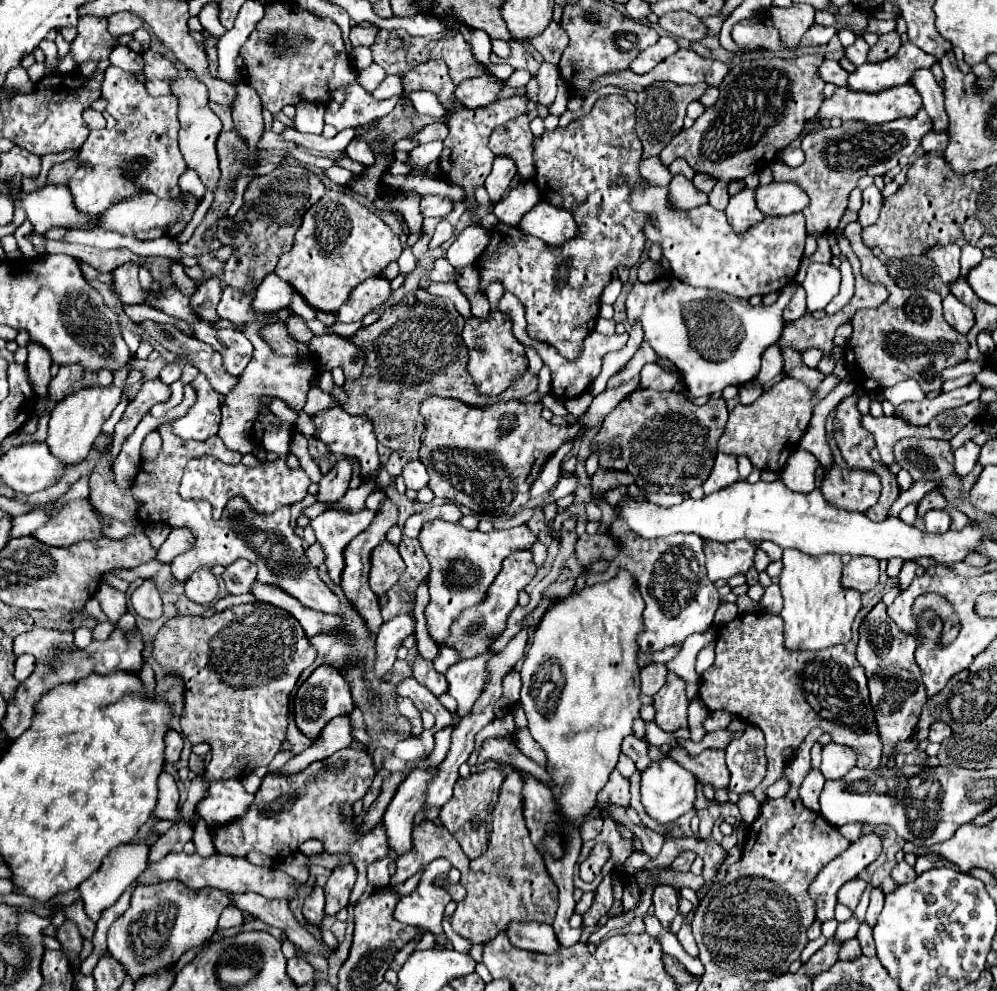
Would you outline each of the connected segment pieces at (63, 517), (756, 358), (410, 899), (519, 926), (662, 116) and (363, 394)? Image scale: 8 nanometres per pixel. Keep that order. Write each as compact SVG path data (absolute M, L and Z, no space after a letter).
M84 498L68 502L56 518L50 518L42 528L32 532L32 536L48 546L72 546L82 540L102 538L102 528L102 514L90 498Z
M662 276L658 280L652 280L648 284L636 282L632 286L632 292L628 294L626 300L626 314L628 314L628 324L634 326L636 322L642 324L644 330L644 340L654 348L654 352L662 358L668 358L680 372L686 388L690 390L692 398L698 396L712 396L722 392L726 386L742 386L750 380L754 380L760 372L760 356L762 352L774 344L784 328L784 322L780 320L780 314L784 306L790 302L790 298L796 292L796 282L790 282L776 304L772 306L750 306L746 300L730 298L728 294L722 292L712 292L712 298L708 290L696 290L674 276Z
M436 858L430 862L420 878L418 888L404 896L396 906L396 918L404 924L418 926L420 932L432 932L436 936L436 946L446 944L446 936L442 930L444 908L452 900L450 894L442 888L434 886L434 878L448 872L452 864L446 858Z
M512 922L506 928L508 938L514 946L540 954L556 954L560 942L554 934L554 928L544 922Z
M656 82L642 92L622 90L622 94L636 106L636 132L644 144L644 158L658 156L664 150L664 146L682 130L682 122L686 118L686 106L692 100L698 100L706 88L708 88L706 84L684 86L674 82Z
M434 298L428 304L394 304L386 308L378 322L350 336L354 344L362 346L368 362L362 378L344 384L348 402L342 404L342 408L348 414L368 416L374 422L378 442L386 448L418 452L420 434L424 430L420 404L428 396L456 398L470 406L490 406L500 400L520 400L538 388L538 374L526 370L502 394L480 394L468 372L468 346L464 346L462 330L464 318L446 298Z

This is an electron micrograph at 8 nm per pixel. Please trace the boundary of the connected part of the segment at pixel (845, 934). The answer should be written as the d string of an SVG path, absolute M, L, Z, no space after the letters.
M852 916L850 920L846 920L846 922L838 924L836 938L838 938L840 942L844 942L844 940L848 940L848 938L854 938L854 936L856 936L856 932L858 932L858 928L860 928L860 924L862 924L862 922L860 922L856 916Z

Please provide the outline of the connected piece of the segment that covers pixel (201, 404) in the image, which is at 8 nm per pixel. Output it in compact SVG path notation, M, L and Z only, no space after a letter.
M198 374L192 382L192 388L196 392L196 402L194 406L178 420L174 420L172 424L172 432L184 440L206 440L208 436L216 434L220 428L220 394L214 392L208 384L208 380L204 378L204 374Z

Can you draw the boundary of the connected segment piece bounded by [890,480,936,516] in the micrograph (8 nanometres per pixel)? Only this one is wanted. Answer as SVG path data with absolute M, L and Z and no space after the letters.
M926 480L914 482L914 484L912 484L906 492L902 492L900 498L894 502L894 506L892 506L892 510L890 510L890 516L898 516L900 510L902 510L904 506L908 506L908 504L918 504L918 500L920 500L926 492L930 492L930 490L934 490L934 488L936 488L936 482L926 482Z

